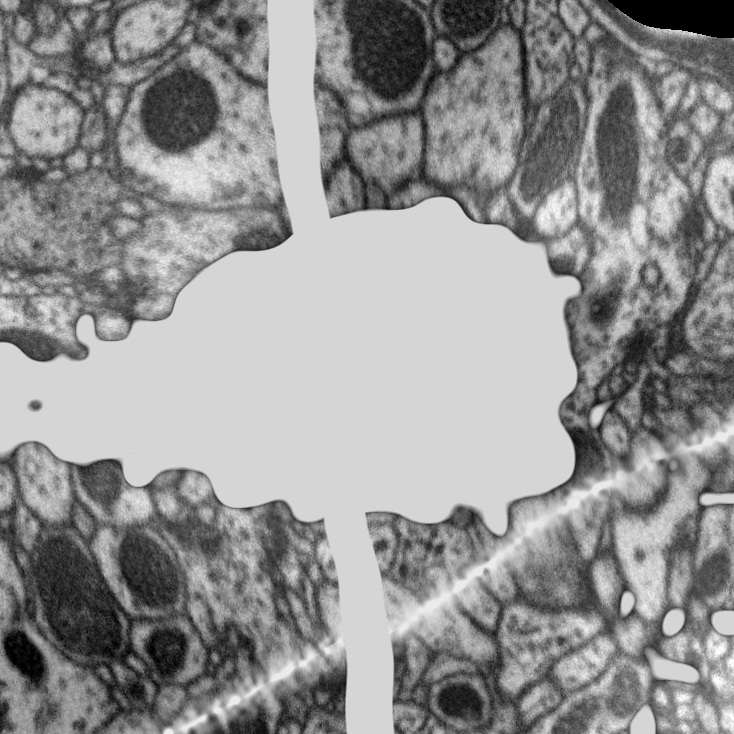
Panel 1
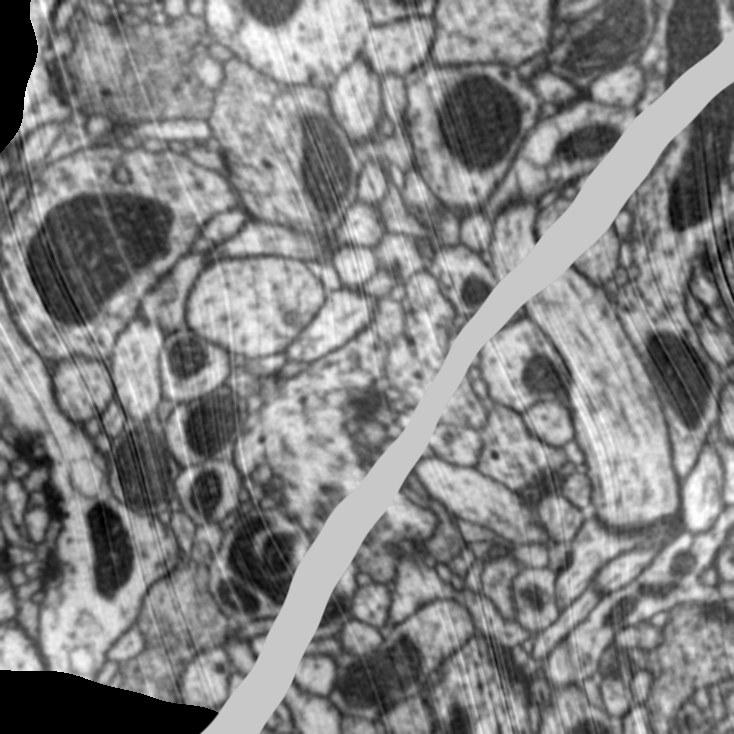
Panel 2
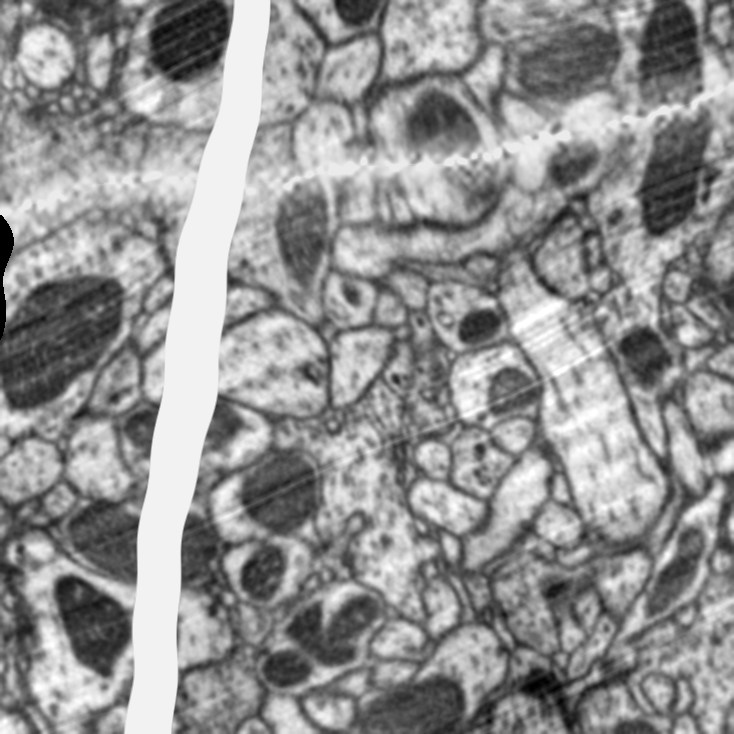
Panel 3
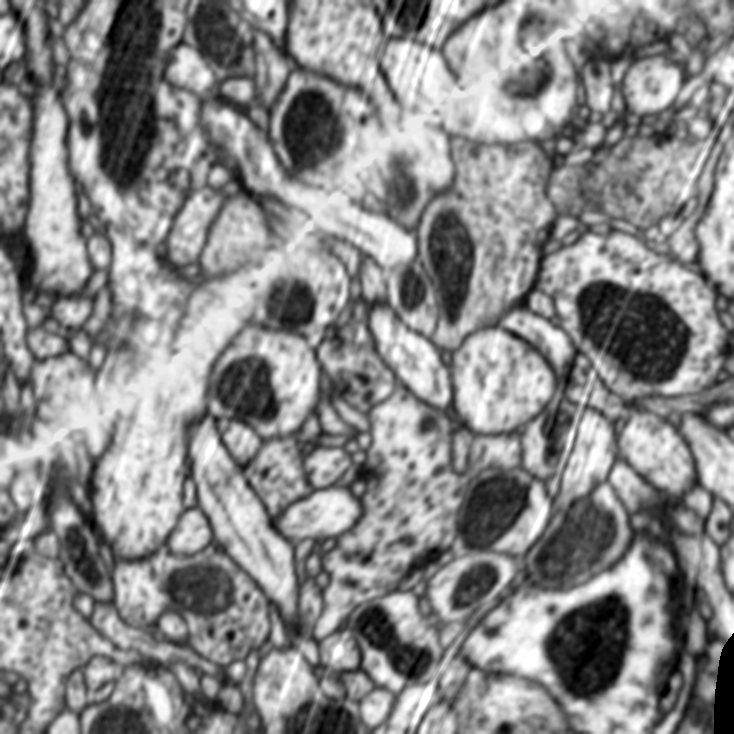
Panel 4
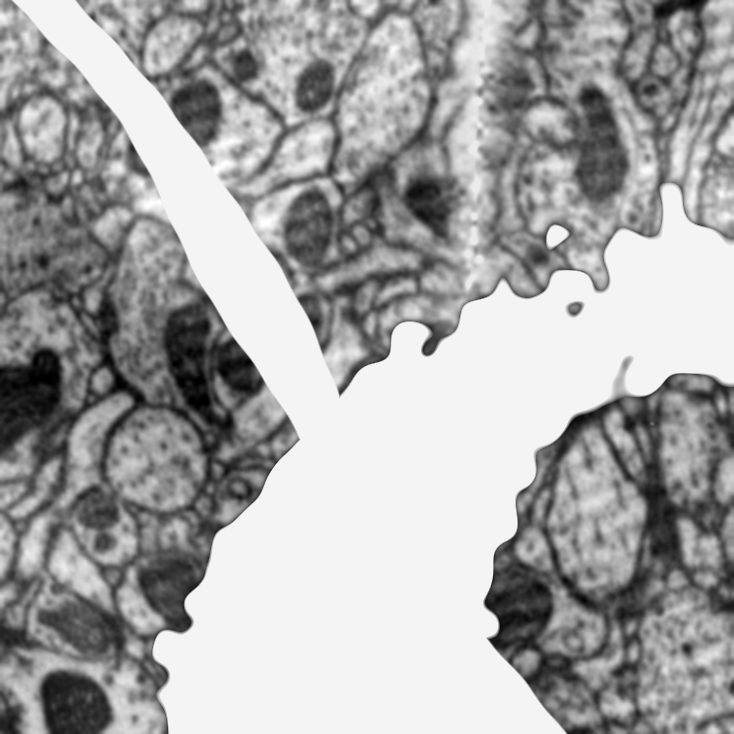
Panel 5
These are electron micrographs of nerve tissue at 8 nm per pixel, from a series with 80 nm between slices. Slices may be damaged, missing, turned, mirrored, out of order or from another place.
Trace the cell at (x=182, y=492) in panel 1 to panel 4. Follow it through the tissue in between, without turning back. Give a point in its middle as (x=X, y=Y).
(x=418, y=364)

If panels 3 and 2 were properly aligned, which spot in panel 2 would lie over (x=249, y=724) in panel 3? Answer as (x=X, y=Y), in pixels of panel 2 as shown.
(x=211, y=648)

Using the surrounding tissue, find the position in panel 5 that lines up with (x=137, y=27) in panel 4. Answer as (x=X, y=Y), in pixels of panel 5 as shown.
(x=592, y=97)

